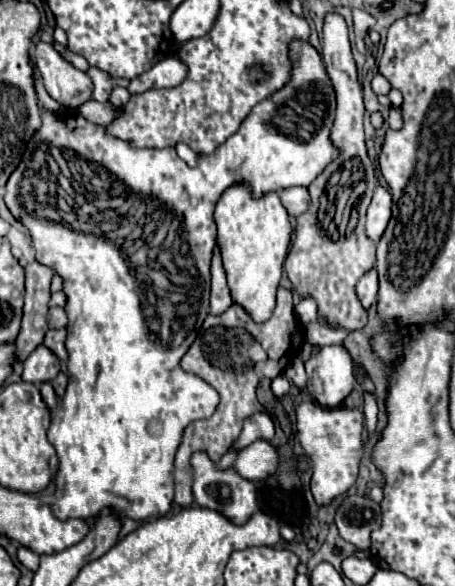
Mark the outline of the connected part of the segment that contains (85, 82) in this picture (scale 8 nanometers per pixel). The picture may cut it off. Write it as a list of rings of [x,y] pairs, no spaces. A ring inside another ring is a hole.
[[[37,42],[35,58],[47,94],[61,106],[65,106],[67,110],[77,110],[81,104],[93,98],[91,78],[85,72],[71,66],[67,60],[63,60],[59,52],[53,48],[53,44]]]

